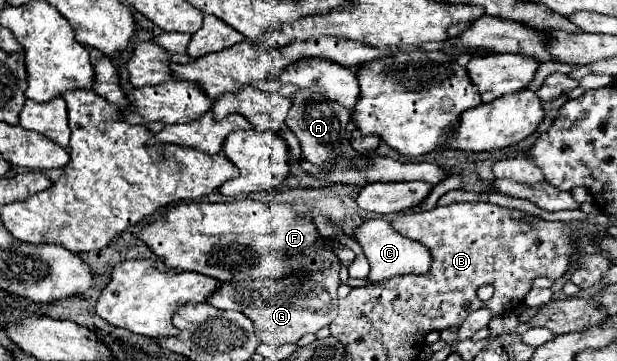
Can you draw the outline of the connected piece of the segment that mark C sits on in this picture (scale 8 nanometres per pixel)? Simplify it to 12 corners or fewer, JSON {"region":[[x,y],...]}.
{"region":[[369,219],[355,237],[369,259],[371,281],[425,275],[429,249]]}

